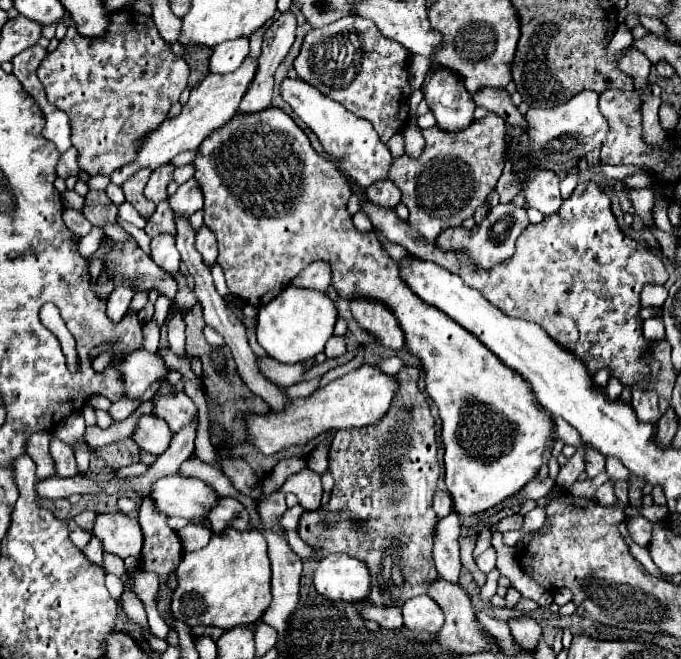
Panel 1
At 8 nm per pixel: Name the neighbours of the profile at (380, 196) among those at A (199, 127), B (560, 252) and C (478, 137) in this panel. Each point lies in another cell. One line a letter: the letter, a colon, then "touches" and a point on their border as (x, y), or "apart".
A: apart
B: touches (377, 203)
C: touches (397, 187)

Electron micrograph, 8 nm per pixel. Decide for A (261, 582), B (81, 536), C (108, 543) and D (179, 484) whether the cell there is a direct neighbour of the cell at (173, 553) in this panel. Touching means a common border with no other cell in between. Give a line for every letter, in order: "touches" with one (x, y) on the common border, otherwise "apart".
A: touches (179, 562)
B: apart
C: touches (142, 535)
D: touches (156, 506)

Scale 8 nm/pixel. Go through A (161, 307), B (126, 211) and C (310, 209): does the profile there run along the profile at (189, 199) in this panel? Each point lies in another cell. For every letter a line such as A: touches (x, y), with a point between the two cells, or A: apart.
A: apart
B: apart
C: touches (201, 191)

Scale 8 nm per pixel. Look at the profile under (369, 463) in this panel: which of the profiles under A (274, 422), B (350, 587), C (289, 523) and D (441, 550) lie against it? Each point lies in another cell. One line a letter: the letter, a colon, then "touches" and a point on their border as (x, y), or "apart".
A: touches (385, 414)
B: touches (357, 559)
C: touches (300, 521)
D: touches (431, 550)

